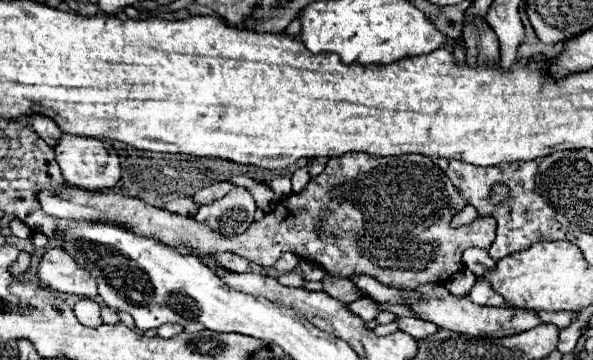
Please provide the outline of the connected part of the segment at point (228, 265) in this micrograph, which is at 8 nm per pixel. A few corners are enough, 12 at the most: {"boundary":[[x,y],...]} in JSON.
{"boundary":[[214,255],[214,261],[224,271],[244,273],[250,261],[230,255]]}

